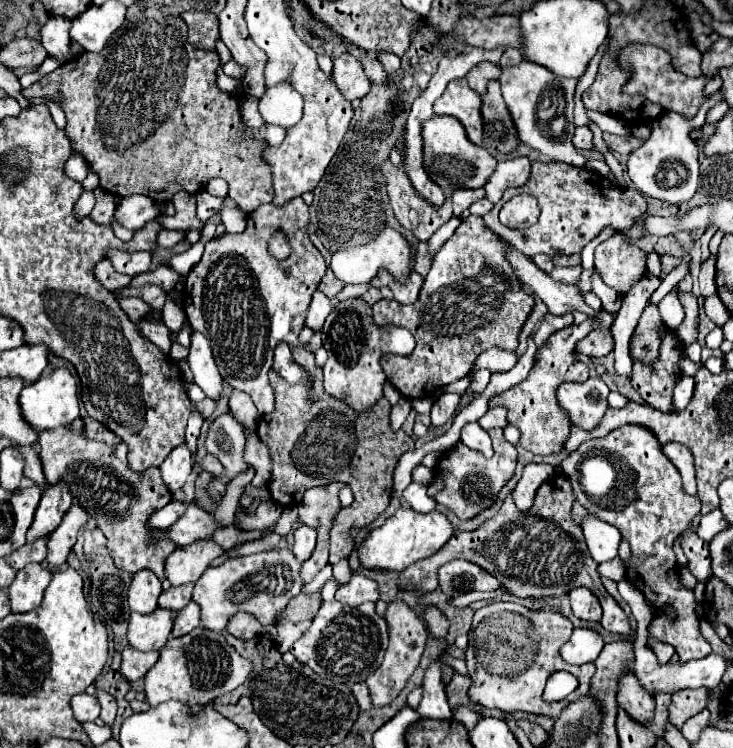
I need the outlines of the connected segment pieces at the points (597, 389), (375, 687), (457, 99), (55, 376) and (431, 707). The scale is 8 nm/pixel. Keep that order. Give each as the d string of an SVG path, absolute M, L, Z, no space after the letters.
M597 376L589 378L581 384L567 382L561 384L557 390L557 398L561 406L567 410L569 420L573 426L583 430L593 430L597 422L603 418L607 408L607 384Z
M391 602L387 606L387 624L389 624L389 648L385 652L385 658L383 658L383 664L365 680L369 692L371 692L371 704L373 708L383 708L387 704L391 704L399 692L405 688L407 680L413 676L417 664L419 664L419 658L423 654L423 648L425 648L425 640L427 640L427 630L421 622L421 618L403 602Z
M465 78L451 80L445 92L433 104L435 114L447 114L457 118L467 138L481 146L483 144L483 120L481 120L481 96L467 86Z
M67 368L45 370L43 376L35 384L27 384L19 394L19 408L23 420L35 430L55 430L59 426L71 424L79 416L79 396L77 396L77 380Z
M437 656L429 668L425 670L425 678L423 678L423 700L417 708L419 716L423 718L435 718L435 720L447 720L451 718L451 708L447 704L447 696L445 696L445 682L443 682L443 666L445 660L441 656Z

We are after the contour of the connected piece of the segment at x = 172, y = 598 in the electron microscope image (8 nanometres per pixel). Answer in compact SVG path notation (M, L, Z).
M183 584L183 586L173 586L167 592L163 592L159 596L159 606L167 608L171 612L179 612L183 610L189 600L191 600L191 592L193 592L193 584Z

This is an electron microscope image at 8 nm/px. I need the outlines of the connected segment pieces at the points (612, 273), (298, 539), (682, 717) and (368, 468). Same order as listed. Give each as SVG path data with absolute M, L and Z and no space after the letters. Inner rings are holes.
M611 236L595 248L595 268L607 286L625 296L645 274L645 252L631 246L625 236Z
M301 526L293 532L293 538L295 538L295 544L293 544L293 552L295 552L295 558L299 562L305 562L311 554L313 554L313 548L315 548L315 538L317 538L317 532L315 528L309 528L309 526Z
M707 688L677 692L669 704L669 722L675 728L681 728L687 718L699 714L705 708L705 702L707 702Z
M301 348L295 350L295 362L313 376L313 396L317 400L313 408L319 412L311 412L311 406L303 402L303 384L288 384L274 369L269 370L269 382L275 392L275 410L261 416L257 424L257 436L269 448L273 458L273 474L267 488L275 502L289 508L297 506L299 500L303 500L305 490L315 486L343 482L353 490L353 504L339 512L331 529L329 564L337 564L341 558L349 558L353 550L349 530L361 528L361 524L371 524L387 508L393 492L393 470L399 458L413 450L415 444L403 430L391 430L391 404L385 398L381 398L369 412L357 414L345 402L325 394L321 368L307 358L303 362Z

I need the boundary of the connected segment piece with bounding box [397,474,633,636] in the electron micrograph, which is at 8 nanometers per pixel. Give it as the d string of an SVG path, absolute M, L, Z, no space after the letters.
M561 474L551 476L539 486L535 494L535 502L529 512L519 512L513 504L513 496L509 494L501 506L501 512L493 520L485 522L481 528L473 532L455 532L451 540L439 552L435 552L435 556L423 558L411 564L411 568L405 568L399 574L397 586L409 588L413 592L417 590L433 592L437 588L439 566L451 560L463 558L485 568L489 574L493 574L501 582L501 586L507 592L519 598L561 596L561 594L569 594L569 590L579 588L579 586L591 588L591 592L595 592L603 608L601 626L613 634L633 636L633 630L629 626L625 612L619 608L619 604L609 596L609 592L601 584L597 562L591 560L589 550L583 544L581 526L571 520L573 502L575 502L575 496L573 496L571 484Z

